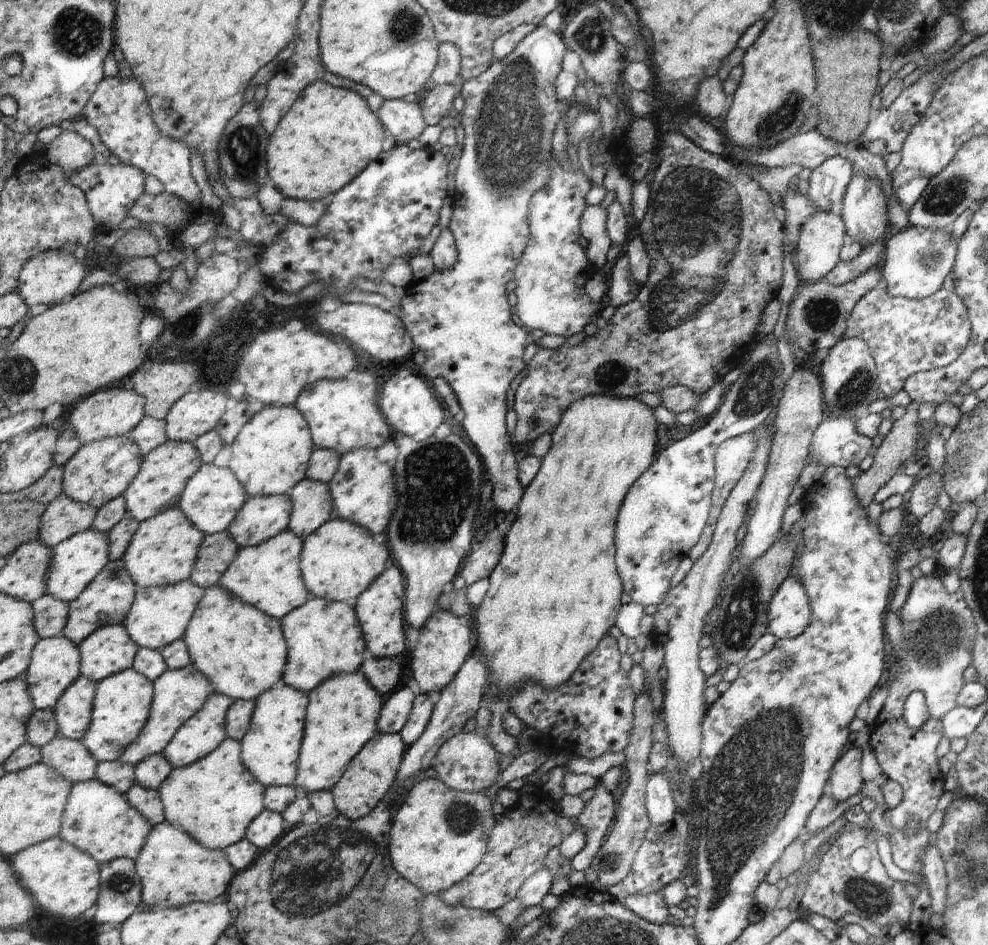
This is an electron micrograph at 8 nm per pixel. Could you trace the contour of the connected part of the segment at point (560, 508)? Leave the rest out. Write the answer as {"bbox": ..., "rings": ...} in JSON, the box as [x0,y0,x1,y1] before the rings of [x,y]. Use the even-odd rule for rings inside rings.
{"bbox":[473,392,659,698],"rings":[[[611,392],[585,396],[581,400],[573,402],[564,412],[560,421],[560,426],[552,433],[553,446],[549,450],[549,454],[542,459],[540,474],[525,489],[525,496],[518,507],[516,519],[505,536],[504,555],[489,578],[490,587],[473,614],[477,638],[481,640],[485,652],[487,652],[485,656],[489,658],[489,670],[491,670],[491,675],[495,676],[495,686],[499,688],[499,696],[513,698],[514,693],[523,684],[531,682],[539,684],[543,688],[549,688],[549,690],[559,688],[572,678],[580,664],[597,648],[604,636],[608,634],[609,628],[616,625],[622,607],[621,594],[624,591],[624,581],[621,580],[616,563],[617,512],[633,484],[656,462],[655,444],[657,444],[657,425],[659,423],[655,420],[651,407],[639,401],[636,396],[625,397],[623,394],[613,396]]]}

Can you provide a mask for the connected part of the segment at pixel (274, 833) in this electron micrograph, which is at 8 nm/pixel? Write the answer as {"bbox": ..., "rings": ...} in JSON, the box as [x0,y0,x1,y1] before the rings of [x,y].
{"bbox":[246,809,290,852],"rings":[[[265,809],[253,822],[248,830],[246,839],[264,852],[277,842],[290,828],[284,816],[269,809]]]}

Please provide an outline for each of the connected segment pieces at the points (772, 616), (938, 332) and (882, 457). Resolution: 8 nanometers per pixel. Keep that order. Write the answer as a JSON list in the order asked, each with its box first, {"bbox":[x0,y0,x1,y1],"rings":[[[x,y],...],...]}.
[{"bbox":[767,577,811,639],"rings":[[[785,577],[767,604],[767,628],[777,639],[799,636],[807,624],[811,610],[805,590],[796,577]]]},{"bbox":[841,283,971,398],"rings":[[[882,283],[868,290],[857,300],[845,324],[845,332],[841,339],[861,338],[869,346],[869,352],[876,368],[877,388],[886,398],[897,394],[911,374],[952,363],[963,352],[971,330],[967,310],[955,292],[940,288],[925,298],[913,300],[887,294]]]},{"bbox":[851,401,921,508],"rings":[[[911,401],[905,406],[905,413],[897,420],[892,421],[892,426],[882,439],[881,444],[874,450],[872,456],[872,464],[863,472],[858,472],[857,478],[854,478],[854,474],[851,475],[851,484],[853,484],[853,492],[857,497],[857,502],[863,508],[867,508],[873,501],[873,494],[883,486],[893,474],[897,472],[897,468],[903,464],[903,462],[910,461],[912,455],[916,453],[915,442],[917,442],[918,435],[921,434],[919,430],[919,418],[917,418],[918,403]]]}]

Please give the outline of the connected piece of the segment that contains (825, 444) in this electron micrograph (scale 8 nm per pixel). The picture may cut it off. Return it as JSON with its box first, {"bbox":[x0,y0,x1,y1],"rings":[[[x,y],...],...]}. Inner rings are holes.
{"bbox":[807,416,873,471],"rings":[[[824,416],[813,431],[807,463],[813,460],[823,466],[856,471],[859,462],[869,456],[873,448],[870,438],[855,432],[856,420]]]}

